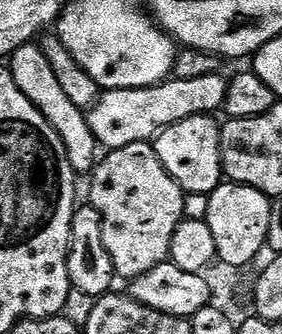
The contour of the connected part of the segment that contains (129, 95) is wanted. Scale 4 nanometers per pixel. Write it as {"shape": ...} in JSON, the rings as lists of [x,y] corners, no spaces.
{"shape":[[[167,79],[143,89],[107,89],[86,113],[88,127],[103,150],[128,147],[132,143],[153,142],[162,130],[184,119],[207,116],[207,79]]]}

